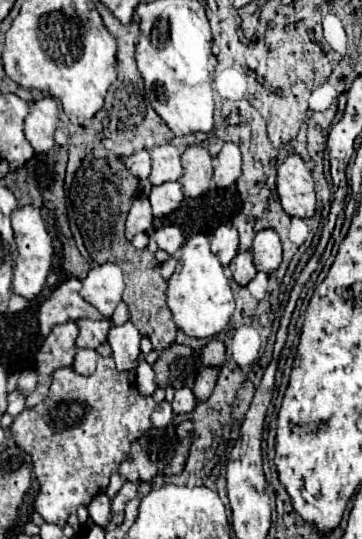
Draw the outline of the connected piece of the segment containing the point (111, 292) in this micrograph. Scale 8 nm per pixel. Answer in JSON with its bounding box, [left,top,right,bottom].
[81,264,125,318]

